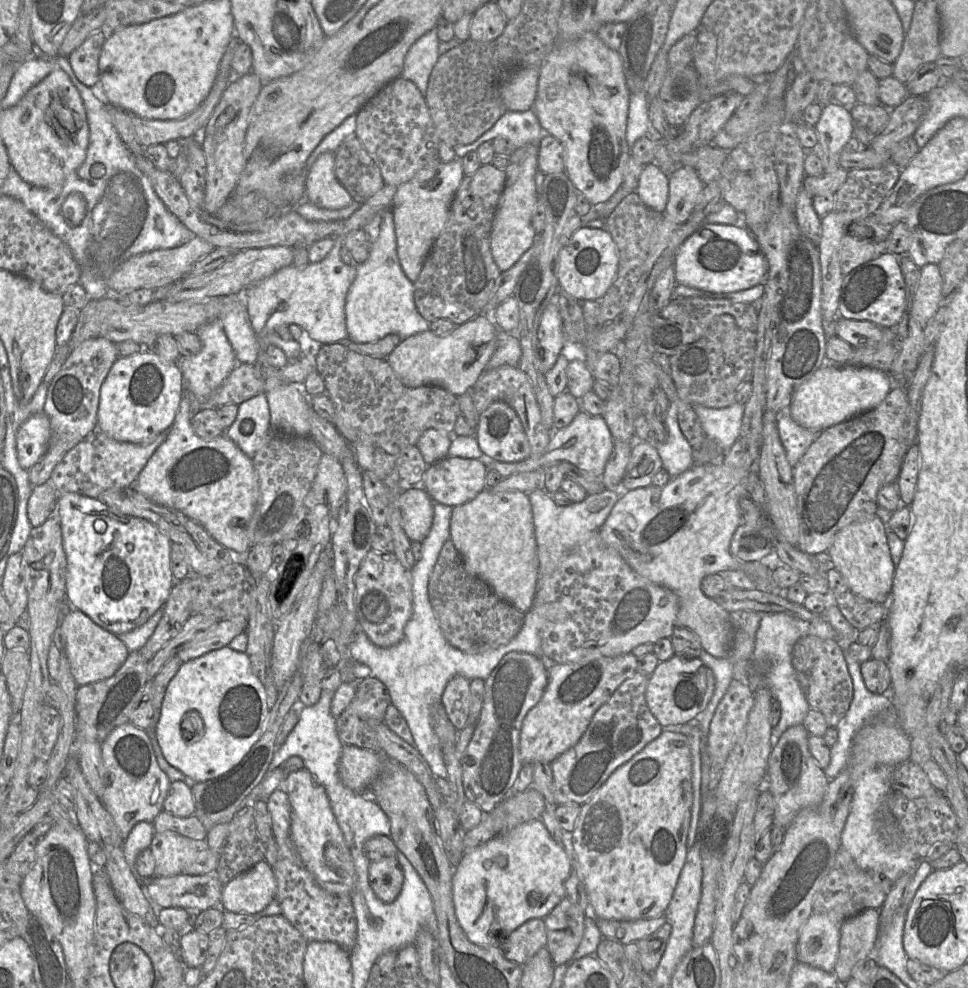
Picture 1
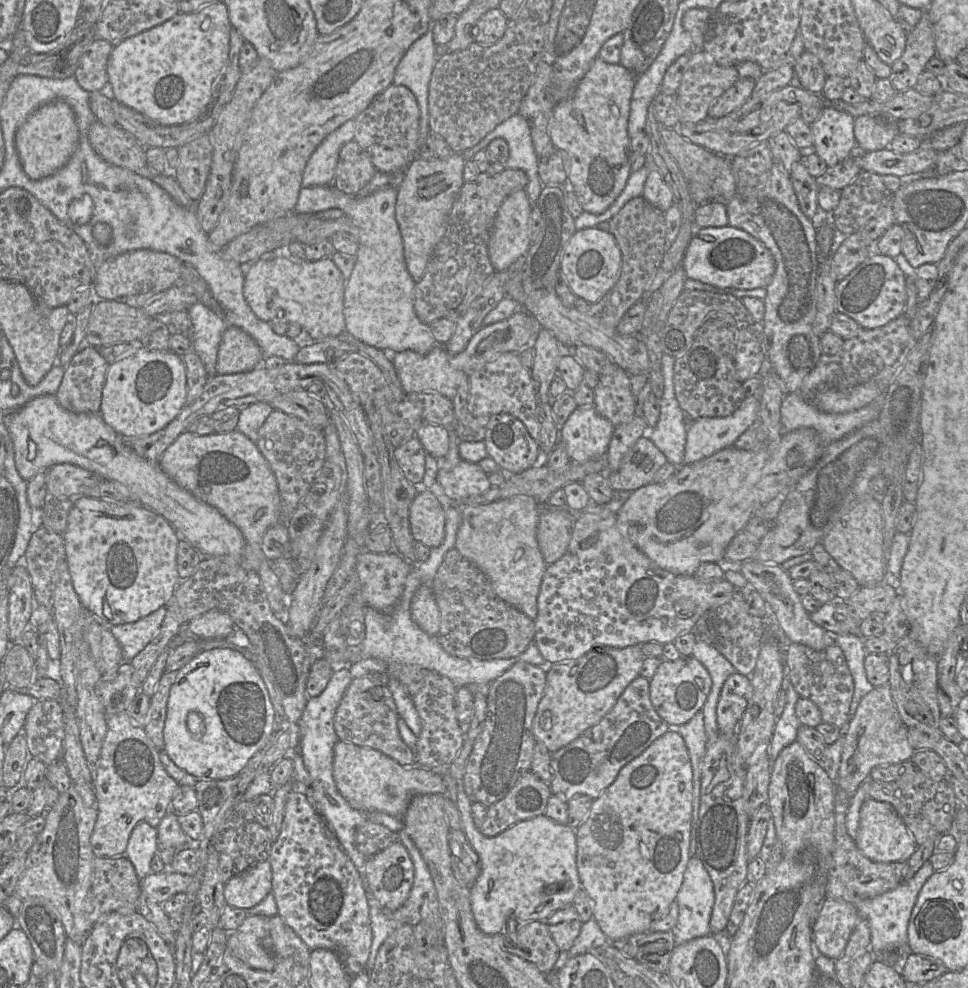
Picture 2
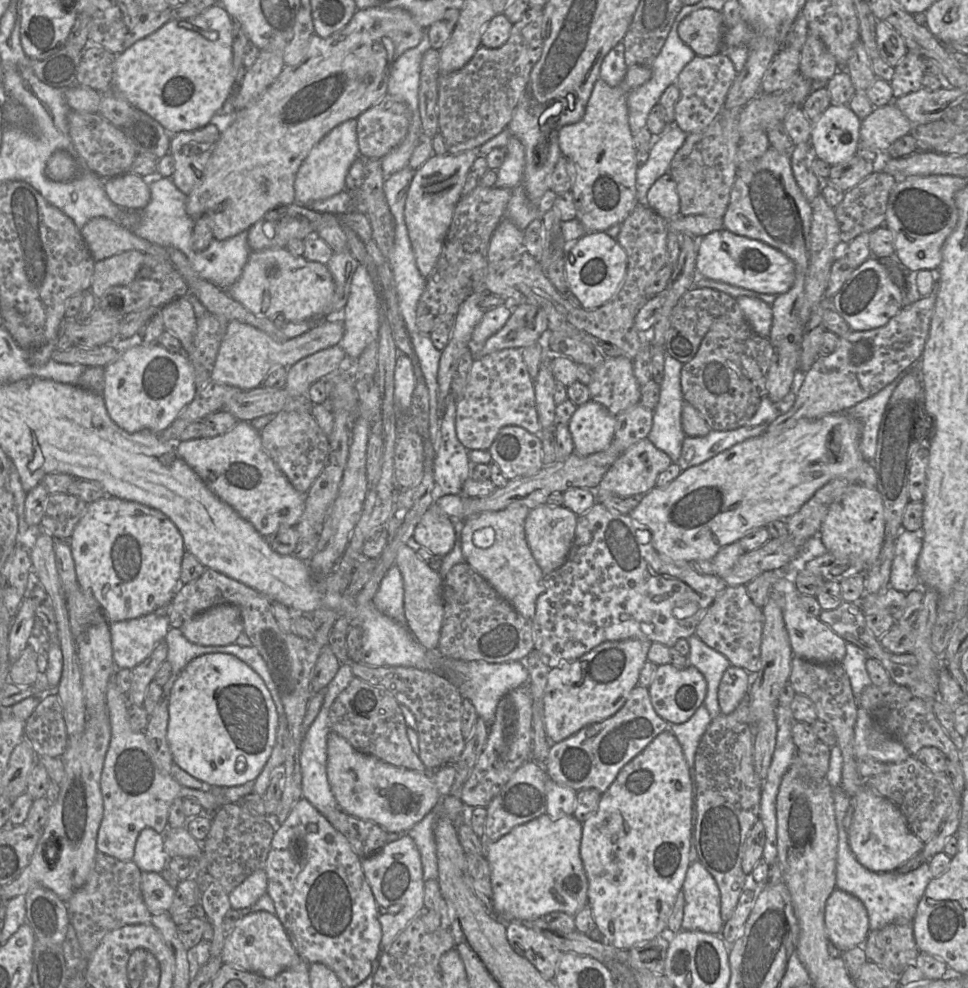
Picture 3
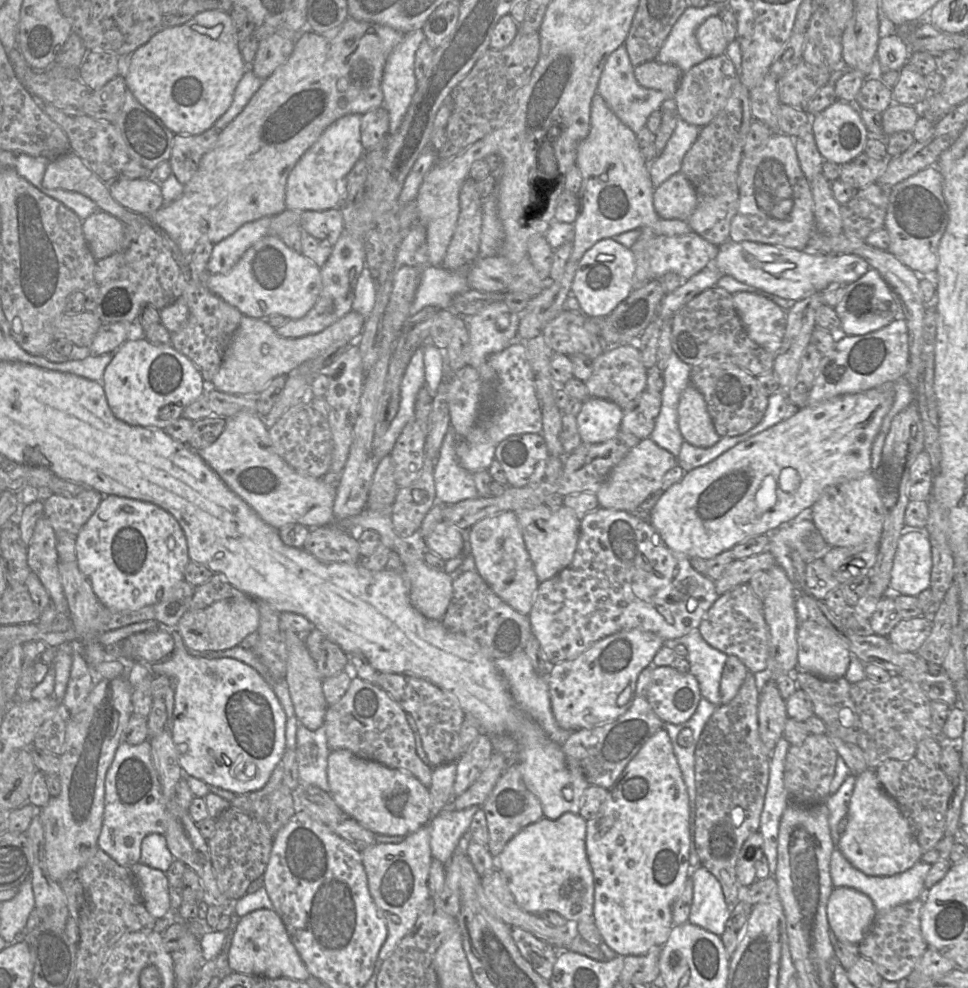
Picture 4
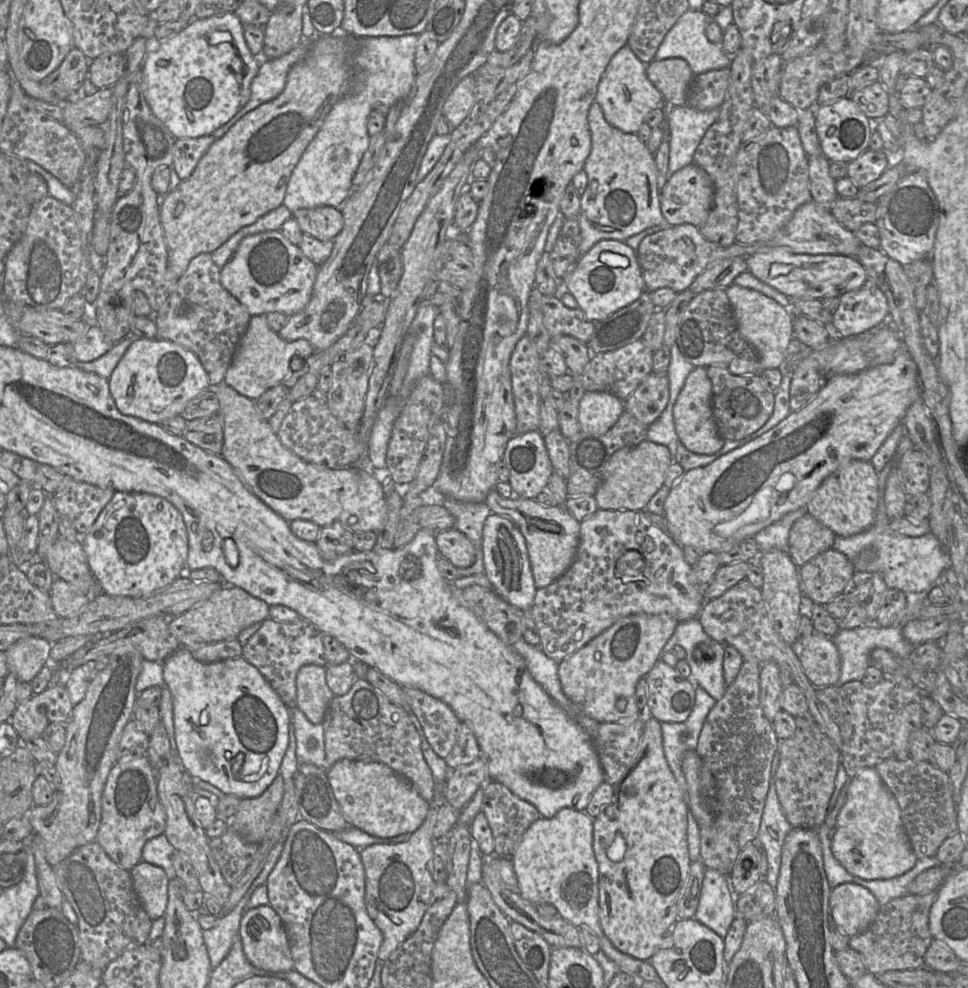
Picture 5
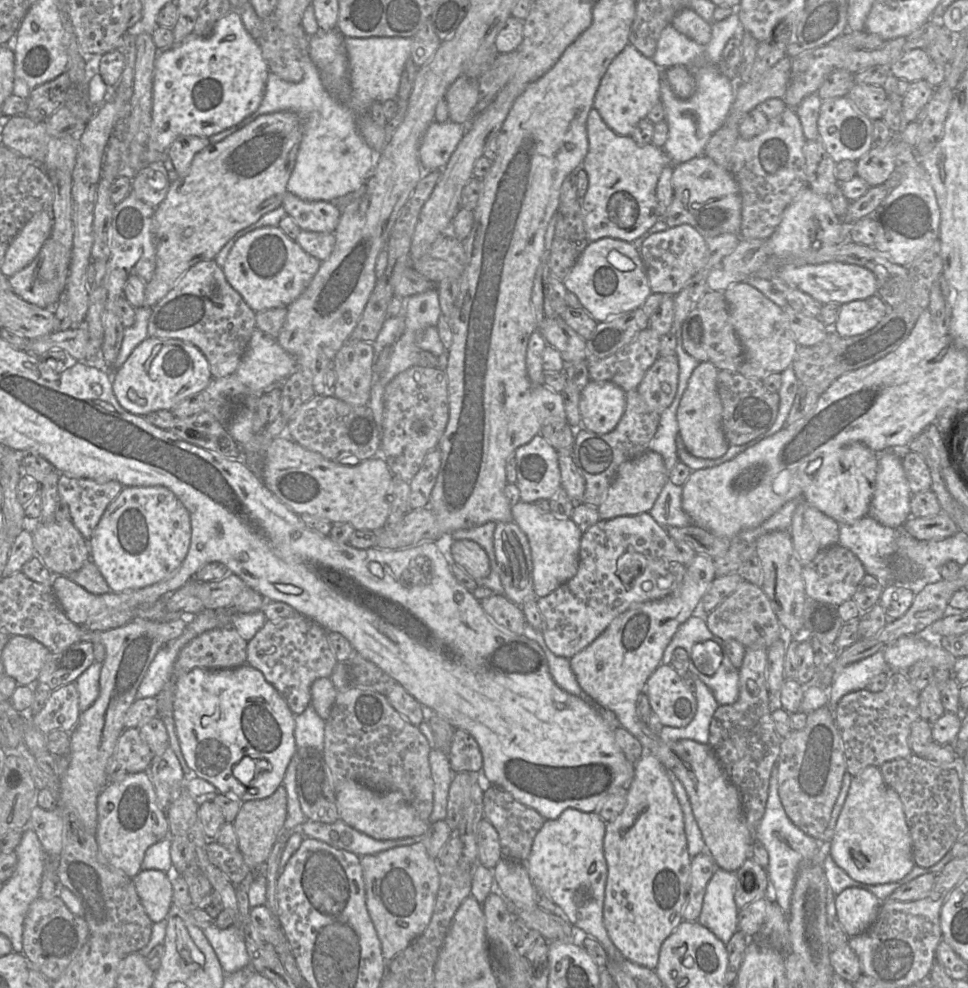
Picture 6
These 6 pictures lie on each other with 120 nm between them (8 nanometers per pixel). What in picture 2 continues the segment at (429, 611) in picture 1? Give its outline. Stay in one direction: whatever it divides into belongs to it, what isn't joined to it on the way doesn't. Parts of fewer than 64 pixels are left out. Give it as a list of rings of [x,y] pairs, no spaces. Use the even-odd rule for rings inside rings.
[[[457,504],[448,506],[445,509],[445,517],[445,538],[443,543],[439,547],[431,549],[427,560],[412,563],[412,569],[406,579],[403,594],[393,610],[381,612],[366,606],[366,634],[360,644],[362,657],[379,659],[386,664],[389,676],[386,679],[386,686],[392,694],[399,716],[416,737],[421,732],[421,720],[412,699],[398,679],[401,667],[423,667],[433,670],[450,679],[456,687],[461,687],[470,684],[490,683],[518,662],[525,662],[540,667],[548,665],[540,654],[535,642],[532,642],[520,655],[508,659],[480,660],[477,658],[452,656],[443,649],[437,636],[427,634],[414,622],[411,616],[411,603],[416,591],[424,584],[432,584],[446,553],[455,548],[457,531],[461,524],[460,507]]]

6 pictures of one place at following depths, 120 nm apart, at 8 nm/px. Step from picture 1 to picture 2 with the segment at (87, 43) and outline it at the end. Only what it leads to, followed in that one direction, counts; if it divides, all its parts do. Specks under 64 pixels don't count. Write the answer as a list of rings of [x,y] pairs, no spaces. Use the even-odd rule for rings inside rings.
[[[96,38],[82,53],[74,77],[84,90],[101,92],[108,83],[107,63],[113,47],[108,41]]]

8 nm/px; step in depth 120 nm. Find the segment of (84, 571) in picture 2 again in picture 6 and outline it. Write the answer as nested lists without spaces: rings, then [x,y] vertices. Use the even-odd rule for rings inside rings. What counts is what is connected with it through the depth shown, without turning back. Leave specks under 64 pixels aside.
[[[164,486],[124,487],[111,502],[88,540],[90,559],[98,567],[110,591],[142,589],[172,575],[187,556],[191,543],[191,519],[175,494]]]

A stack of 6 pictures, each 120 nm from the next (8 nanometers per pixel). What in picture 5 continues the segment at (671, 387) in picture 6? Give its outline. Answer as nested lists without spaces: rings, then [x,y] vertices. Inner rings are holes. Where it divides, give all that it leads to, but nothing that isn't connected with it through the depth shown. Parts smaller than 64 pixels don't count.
[[[651,372],[623,402],[625,411],[640,422],[651,425],[666,408],[669,394],[667,374]]]

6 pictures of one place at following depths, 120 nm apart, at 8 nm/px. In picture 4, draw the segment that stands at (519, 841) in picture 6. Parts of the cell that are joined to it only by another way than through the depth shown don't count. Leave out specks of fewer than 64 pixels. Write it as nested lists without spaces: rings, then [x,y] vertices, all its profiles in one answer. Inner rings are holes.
[[[509,766],[497,781],[490,795],[482,805],[489,831],[487,849],[493,857],[497,857],[506,844],[525,827],[544,817],[539,799],[527,789],[520,766]]]

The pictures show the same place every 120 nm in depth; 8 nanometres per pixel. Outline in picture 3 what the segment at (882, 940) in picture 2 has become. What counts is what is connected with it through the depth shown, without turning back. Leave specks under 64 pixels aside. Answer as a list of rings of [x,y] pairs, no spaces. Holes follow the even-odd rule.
[[[840,786],[833,788],[835,818],[838,830],[838,849],[836,858],[836,888],[858,898],[865,906],[869,929],[878,930],[888,924],[913,923],[919,901],[927,885],[933,878],[929,862],[925,862],[913,871],[902,874],[898,872],[872,872],[861,865],[848,843],[848,834],[843,819],[853,800]]]

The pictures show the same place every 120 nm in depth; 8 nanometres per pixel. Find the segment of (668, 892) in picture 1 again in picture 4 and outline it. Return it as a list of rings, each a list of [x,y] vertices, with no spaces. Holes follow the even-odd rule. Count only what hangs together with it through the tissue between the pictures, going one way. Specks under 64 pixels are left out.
[[[664,728],[658,730],[630,760],[613,786],[598,813],[586,822],[586,853],[594,877],[593,921],[598,928],[602,942],[605,942],[620,956],[644,955],[654,947],[662,947],[672,929],[672,910],[686,879],[689,876],[689,796],[682,772],[675,756],[669,734]]]

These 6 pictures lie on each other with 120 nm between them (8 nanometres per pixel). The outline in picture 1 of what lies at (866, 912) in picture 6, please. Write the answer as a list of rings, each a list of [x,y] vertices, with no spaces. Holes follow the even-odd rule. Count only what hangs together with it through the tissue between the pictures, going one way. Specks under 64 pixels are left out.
[[[813,912],[802,926],[797,939],[797,963],[805,963],[827,972],[833,972],[839,952],[841,923],[831,920],[826,914]]]

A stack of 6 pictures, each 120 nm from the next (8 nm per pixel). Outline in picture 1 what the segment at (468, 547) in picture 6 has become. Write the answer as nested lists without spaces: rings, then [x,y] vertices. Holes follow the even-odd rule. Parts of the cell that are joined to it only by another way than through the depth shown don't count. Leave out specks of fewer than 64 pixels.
[[[405,488],[399,496],[403,527],[412,541],[423,542],[428,536],[434,519],[434,501],[426,490]]]

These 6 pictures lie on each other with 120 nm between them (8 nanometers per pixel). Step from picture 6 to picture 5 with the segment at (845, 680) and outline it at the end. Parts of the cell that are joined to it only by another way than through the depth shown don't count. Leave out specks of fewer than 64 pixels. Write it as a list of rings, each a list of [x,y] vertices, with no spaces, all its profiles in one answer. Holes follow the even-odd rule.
[[[866,623],[854,629],[840,629],[832,638],[841,658],[840,677],[837,686],[853,680],[862,681],[867,668],[871,663],[870,652],[875,648],[885,648],[899,657],[908,658],[915,646],[906,640],[902,634],[901,626],[880,627],[876,623]]]

